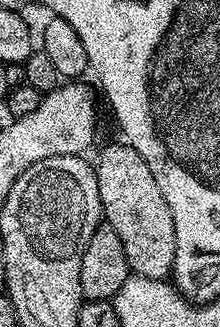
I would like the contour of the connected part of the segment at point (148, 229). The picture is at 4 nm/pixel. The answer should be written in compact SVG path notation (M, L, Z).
M127 143L105 145L95 160L99 199L104 220L119 235L123 243L123 255L127 255L130 270L138 277L165 279L173 272L175 263L175 219L171 219L171 207L151 175L151 167Z

